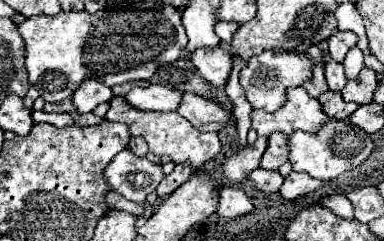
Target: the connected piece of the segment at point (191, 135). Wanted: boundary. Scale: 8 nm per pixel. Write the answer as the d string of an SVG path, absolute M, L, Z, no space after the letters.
M111 97L109 111L105 115L107 121L121 121L129 127L131 135L139 135L147 141L149 151L155 155L169 155L173 163L185 163L189 161L193 169L201 169L209 159L213 159L221 151L221 143L217 133L203 133L189 125L185 117L179 113L159 113L159 111L141 111L129 105L123 97Z

